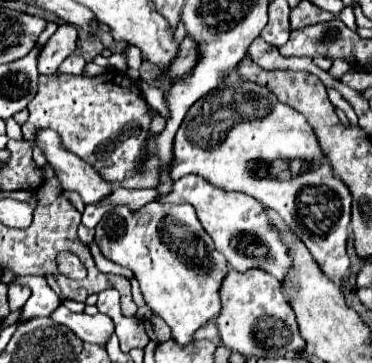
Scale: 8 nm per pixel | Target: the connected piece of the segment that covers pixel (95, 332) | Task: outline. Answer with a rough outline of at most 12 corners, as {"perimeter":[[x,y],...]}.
{"perimeter":[[60,305],[56,323],[72,329],[86,343],[106,345],[114,333],[108,315],[72,313]]}

